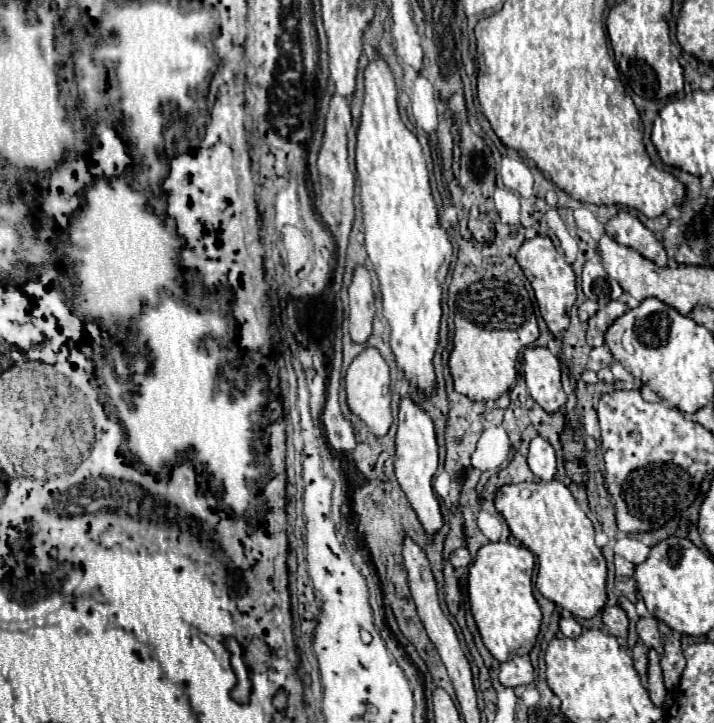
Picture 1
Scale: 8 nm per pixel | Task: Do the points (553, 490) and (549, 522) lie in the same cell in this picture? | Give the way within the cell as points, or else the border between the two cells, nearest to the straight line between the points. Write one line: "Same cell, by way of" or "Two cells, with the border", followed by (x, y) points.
Same cell, by way of (554, 507)

